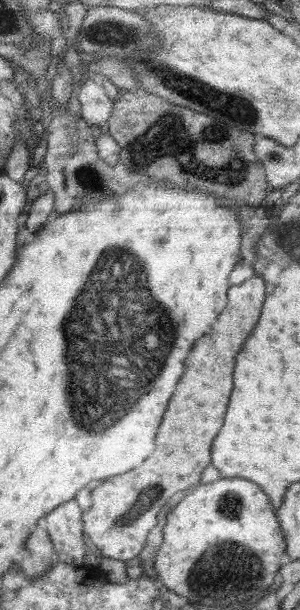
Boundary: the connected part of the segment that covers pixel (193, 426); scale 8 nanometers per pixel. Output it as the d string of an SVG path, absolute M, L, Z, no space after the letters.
M257 274L229 287L226 306L213 329L195 342L187 362L183 362L183 378L169 400L155 436L155 454L151 454L139 468L107 478L91 490L91 506L83 512L83 534L99 557L123 562L135 558L144 550L147 535L157 525L157 513L167 500L177 494L185 495L200 484L201 472L212 462L209 446L221 430L227 400L233 390L233 360L259 320L263 298L265 282Z

